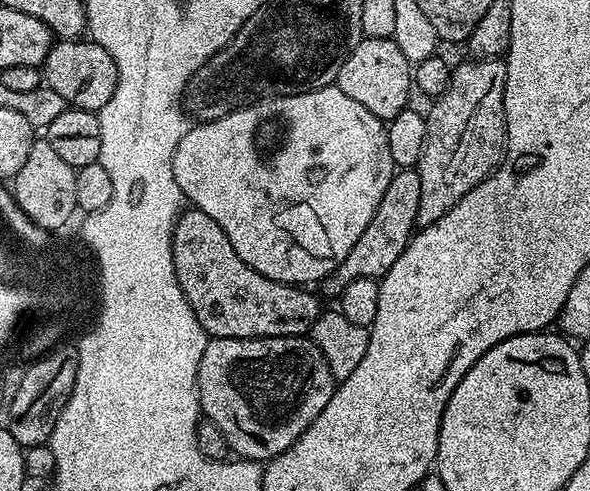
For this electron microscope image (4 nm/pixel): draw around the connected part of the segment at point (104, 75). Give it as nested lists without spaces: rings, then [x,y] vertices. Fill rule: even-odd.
[[[58,39],[55,40],[53,47],[48,51],[48,55],[40,66],[41,80],[51,89],[57,91],[65,99],[67,106],[75,109],[89,109],[97,111],[112,99],[112,91],[116,91],[116,63],[104,47],[100,47],[96,42],[89,39]]]

